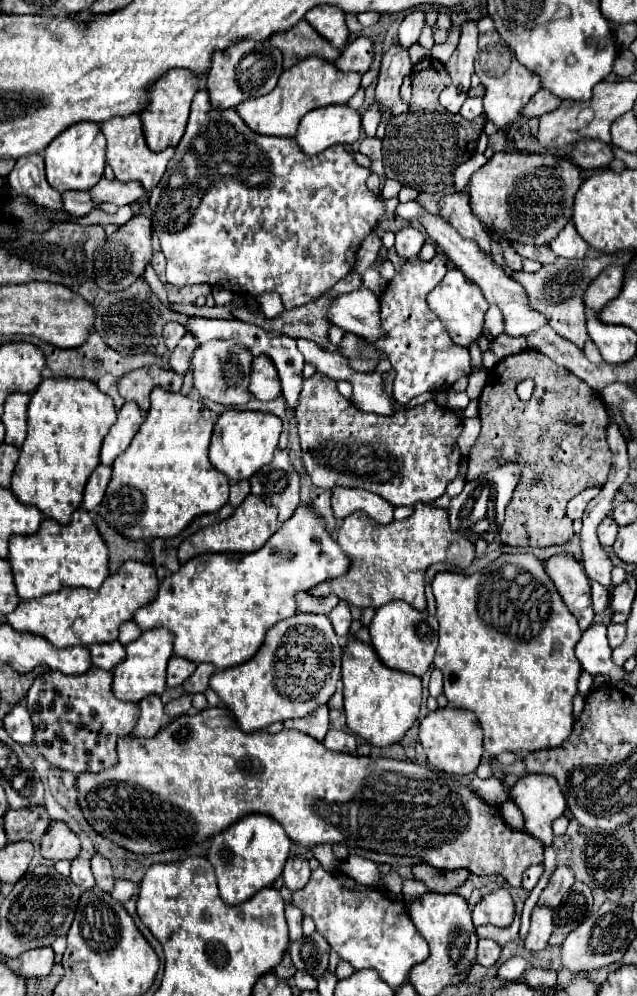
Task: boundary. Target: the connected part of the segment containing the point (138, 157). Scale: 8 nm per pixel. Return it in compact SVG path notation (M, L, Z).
M132 114L132 116L114 116L106 122L100 124L100 130L104 132L106 140L108 140L108 164L112 166L114 170L114 176L122 182L132 182L132 180L138 180L142 182L144 190L150 192L156 188L156 184L160 182L166 166L168 166L168 160L172 158L174 150L168 148L160 154L154 154L150 148L146 145L144 140L142 118L140 114Z

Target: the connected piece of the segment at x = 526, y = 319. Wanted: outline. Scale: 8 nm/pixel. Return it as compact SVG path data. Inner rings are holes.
M424 212L422 216L418 216L418 222L426 230L428 238L442 248L442 252L452 260L452 264L456 268L462 270L466 280L476 284L480 288L482 296L490 304L496 304L502 310L504 320L506 320L506 334L510 334L510 336L526 336L526 334L530 334L530 332L534 332L534 330L538 330L542 326L546 326L542 314L532 314L532 310L528 310L528 298L524 298L524 288L518 282L514 282L510 276L504 274L504 270L492 260L490 252L484 252L480 246L476 246L476 242L462 238L450 224L446 224L436 214Z

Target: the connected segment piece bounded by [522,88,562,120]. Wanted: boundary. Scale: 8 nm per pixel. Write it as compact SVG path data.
M542 88L542 90L538 90L538 92L528 100L528 104L524 106L522 114L524 114L526 120L530 120L530 118L540 118L542 114L548 114L548 112L556 110L556 106L558 106L560 102L562 102L562 100L556 98L556 94L552 94L552 92L548 92L548 90Z

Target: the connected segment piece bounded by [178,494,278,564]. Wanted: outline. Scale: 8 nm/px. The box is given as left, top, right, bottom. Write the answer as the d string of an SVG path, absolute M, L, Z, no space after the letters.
M248 494L230 518L222 520L220 524L208 526L204 530L200 530L198 534L194 534L192 538L184 540L178 548L178 558L184 564L186 560L190 560L198 554L206 554L206 552L256 552L278 530L276 516L278 516L276 506L268 506L268 502L264 502L260 496Z

